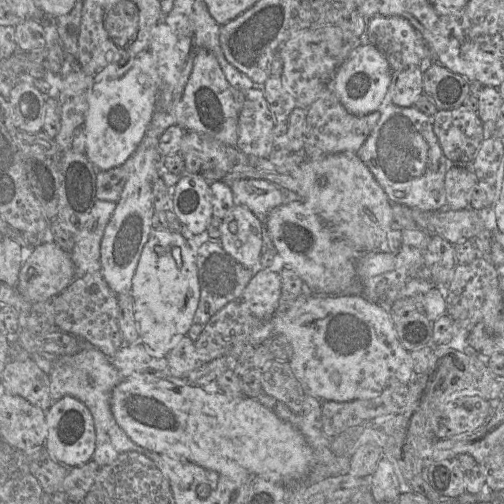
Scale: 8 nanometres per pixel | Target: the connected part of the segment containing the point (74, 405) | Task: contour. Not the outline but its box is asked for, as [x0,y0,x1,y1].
[45,396,96,468]

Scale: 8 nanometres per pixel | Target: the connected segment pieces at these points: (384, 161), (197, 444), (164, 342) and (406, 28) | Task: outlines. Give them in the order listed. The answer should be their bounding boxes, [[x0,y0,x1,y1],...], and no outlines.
[[357,103,452,211],[110,374,313,485],[131,229,200,357],[367,16,434,71]]

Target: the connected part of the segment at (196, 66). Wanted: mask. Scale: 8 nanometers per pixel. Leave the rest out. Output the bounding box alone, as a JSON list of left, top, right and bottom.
[175,48,239,146]

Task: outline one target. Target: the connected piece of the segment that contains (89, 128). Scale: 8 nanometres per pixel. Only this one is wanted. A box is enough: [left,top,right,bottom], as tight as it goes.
[83,50,159,171]

